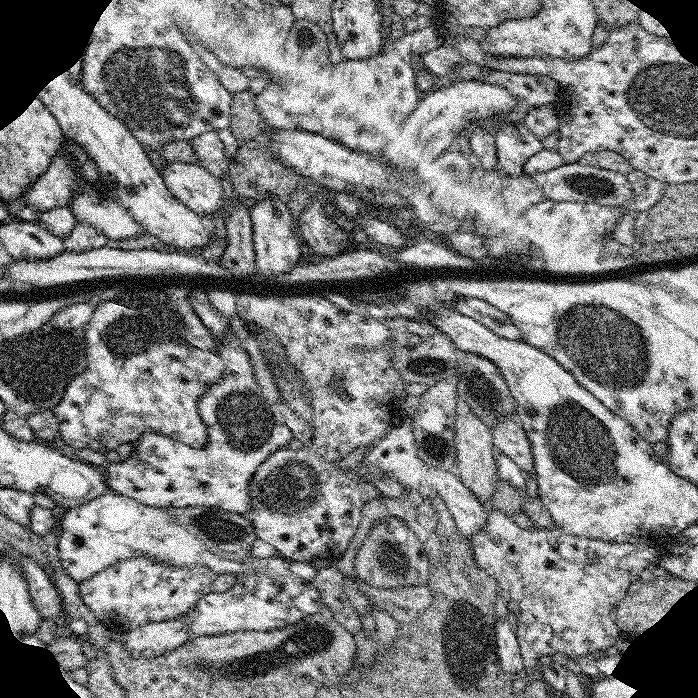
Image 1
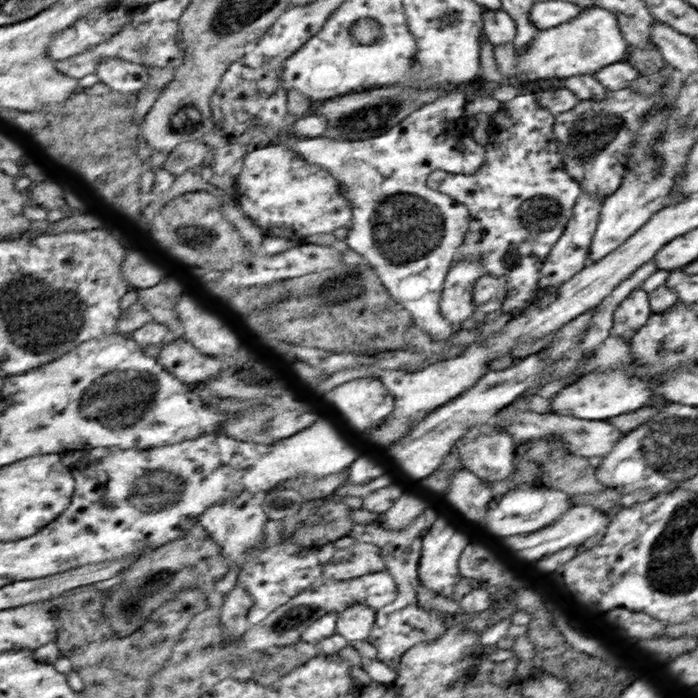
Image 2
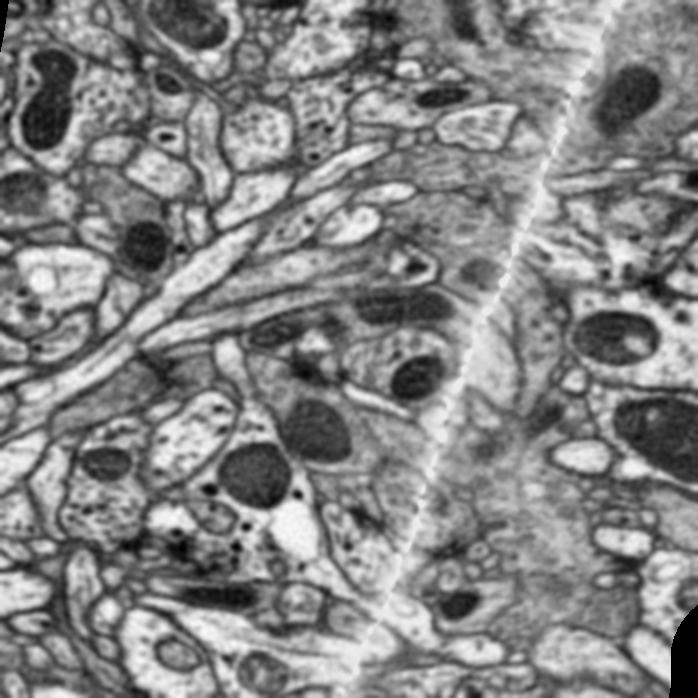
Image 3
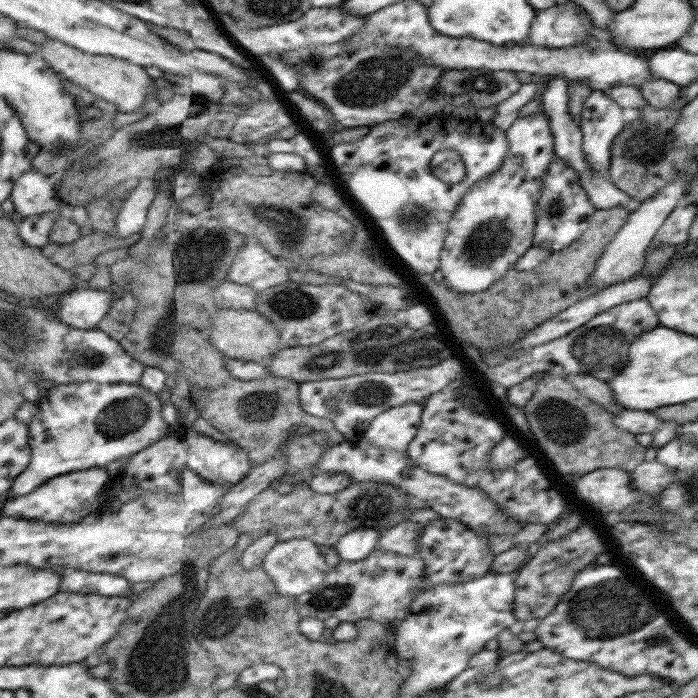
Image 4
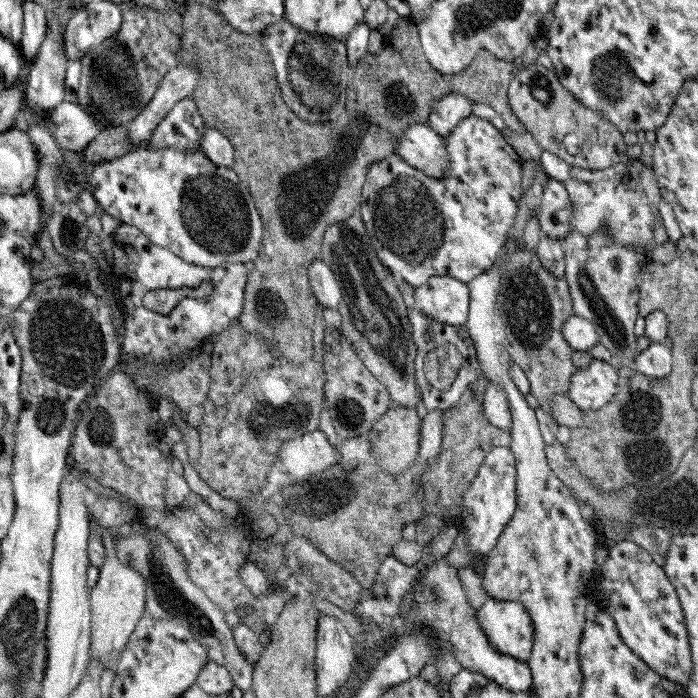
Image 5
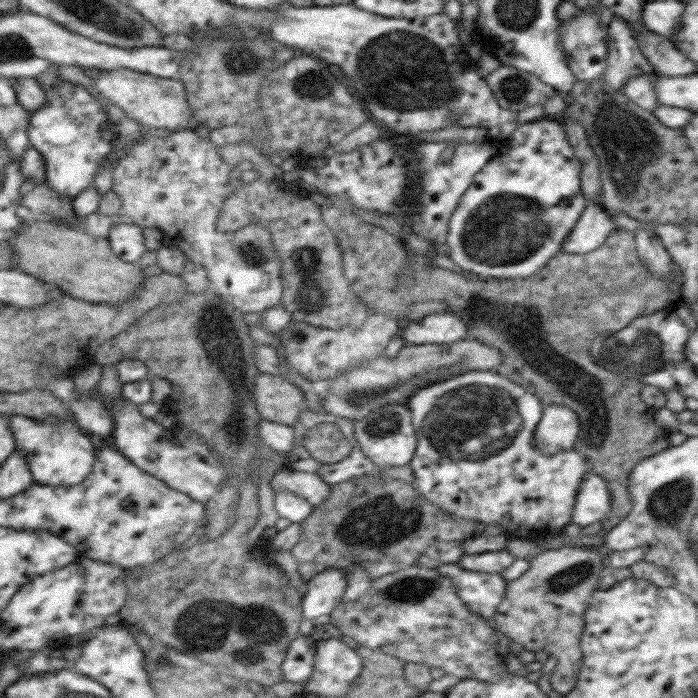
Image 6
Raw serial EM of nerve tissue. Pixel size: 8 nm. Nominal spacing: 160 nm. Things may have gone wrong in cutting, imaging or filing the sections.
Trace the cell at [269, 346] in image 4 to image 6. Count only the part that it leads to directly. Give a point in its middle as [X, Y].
[279, 401]

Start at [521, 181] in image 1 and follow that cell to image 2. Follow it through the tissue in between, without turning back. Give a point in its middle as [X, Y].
[360, 559]

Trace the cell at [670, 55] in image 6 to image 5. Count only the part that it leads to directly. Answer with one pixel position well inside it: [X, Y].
[1, 115]

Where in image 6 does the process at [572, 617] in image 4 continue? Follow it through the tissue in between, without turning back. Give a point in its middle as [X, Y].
[645, 657]

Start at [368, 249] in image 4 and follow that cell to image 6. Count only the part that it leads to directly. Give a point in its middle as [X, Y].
[545, 326]

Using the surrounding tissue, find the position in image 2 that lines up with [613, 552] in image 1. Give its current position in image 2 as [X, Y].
[24, 358]

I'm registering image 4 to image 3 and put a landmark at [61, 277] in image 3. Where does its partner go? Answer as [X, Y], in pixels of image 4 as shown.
[632, 378]

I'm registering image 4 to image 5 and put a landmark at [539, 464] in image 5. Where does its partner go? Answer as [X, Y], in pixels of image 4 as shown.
[232, 496]

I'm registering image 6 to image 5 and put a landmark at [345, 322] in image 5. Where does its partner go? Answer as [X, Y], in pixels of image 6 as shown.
[376, 348]

